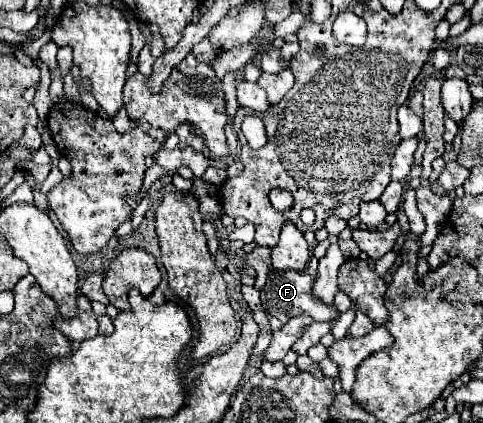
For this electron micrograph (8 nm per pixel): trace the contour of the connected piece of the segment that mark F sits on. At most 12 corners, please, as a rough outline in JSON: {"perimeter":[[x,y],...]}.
{"perimeter":[[271,271],[261,305],[281,323],[333,319],[305,271]]}

